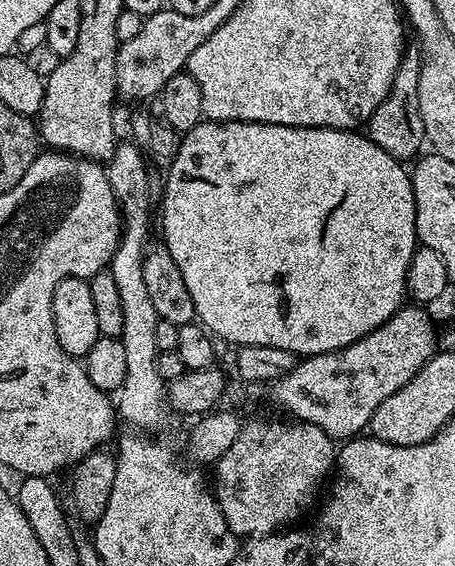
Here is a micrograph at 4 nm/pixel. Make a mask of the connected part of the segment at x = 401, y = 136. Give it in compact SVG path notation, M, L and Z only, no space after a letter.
M415 44L408 45L392 81L391 92L372 113L367 123L367 136L372 142L379 144L392 158L400 162L414 159L421 152L419 150L421 146L424 147L426 141L423 118L419 113L420 75L421 49Z

